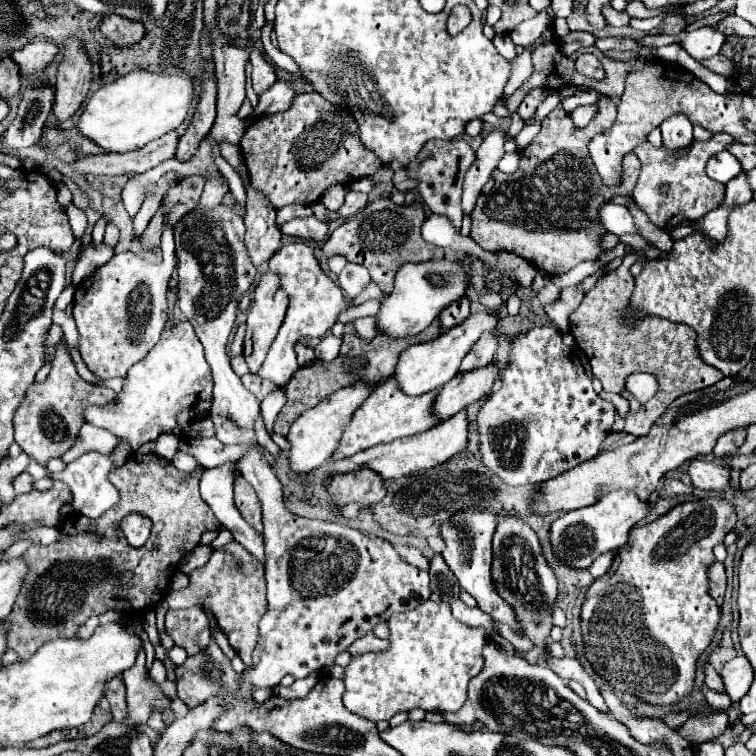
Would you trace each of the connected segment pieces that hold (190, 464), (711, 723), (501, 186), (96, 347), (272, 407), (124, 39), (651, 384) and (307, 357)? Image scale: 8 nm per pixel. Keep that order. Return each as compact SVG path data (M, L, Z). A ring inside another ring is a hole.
M176 451L172 463L174 463L174 467L180 469L180 471L192 471L192 469L196 469L196 459L194 459L190 453Z
M714 713L704 718L689 718L684 725L676 731L693 744L701 744L708 740L717 739L725 730L728 717L725 713Z
M600 93L600 99L596 101L596 105L598 105L598 113L590 121L590 125L584 129L576 129L572 125L570 117L544 119L542 131L522 151L520 169L512 175L500 173L498 169L492 173L494 187L492 187L490 195L482 195L482 199L478 199L478 203L470 215L472 217L472 239L478 245L482 245L484 249L490 249L490 251L506 249L506 251L524 255L524 259L530 259L538 269L550 271L550 275L566 273L584 261L598 261L600 255L606 253L606 249L602 249L602 237L606 235L606 229L600 223L600 205L608 203L616 193L632 191L638 181L638 173L640 173L642 165L640 165L638 157L634 157L634 153L628 153L626 161L622 163L624 183L616 189L608 189L602 183L602 179L598 177L598 171L594 169L594 163L590 161L590 155L588 155L588 141L614 123L616 103L608 95Z
M164 219L162 257L140 257L131 251L116 253L76 287L74 321L80 333L80 351L86 353L86 365L94 375L126 377L130 365L146 357L152 345L160 341L168 317L168 281L178 265L172 233L174 227Z
M283 390L275 391L268 395L260 404L264 421L269 421L269 428L274 427L277 415L286 403Z
M106 15L100 21L100 31L106 39L110 39L114 45L134 45L144 37L144 25L138 21L130 21L120 15Z
M632 373L628 379L626 379L626 391L630 395L634 395L640 403L646 403L654 397L658 389L658 381L654 375L650 373Z
M296 343L296 355L298 355L300 367L310 367L314 363L314 351L302 343Z

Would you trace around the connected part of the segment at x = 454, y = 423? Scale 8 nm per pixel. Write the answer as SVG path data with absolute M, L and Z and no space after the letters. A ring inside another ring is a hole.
M460 411L456 413L454 417L438 423L436 427L424 431L424 433L418 433L418 435L412 435L412 437L402 437L402 439L396 439L392 443L384 443L384 445L376 445L376 447L370 447L366 451L360 451L348 459L342 459L338 463L332 463L332 465L326 465L326 467L320 467L316 471L312 471L308 475L308 479L312 483L322 483L326 477L332 477L334 473L346 473L346 471L358 471L362 467L370 467L374 469L376 473L380 473L384 479L398 479L398 477L404 477L404 475L410 475L414 471L422 471L422 469L432 469L432 467L438 467L442 463L446 463L448 459L452 459L454 455L458 453L464 453L468 449L468 435L470 435L470 421L468 421L468 415L466 411Z

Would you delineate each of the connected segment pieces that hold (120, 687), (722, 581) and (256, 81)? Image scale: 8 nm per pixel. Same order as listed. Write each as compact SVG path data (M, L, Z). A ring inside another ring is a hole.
M120 675L108 681L108 685L106 685L106 701L110 705L110 711L114 715L114 720L125 720L128 714L126 689L124 689L124 681L122 681Z
M714 563L710 567L710 595L716 599L718 605L722 605L724 601L724 591L726 591L726 569L722 563Z
M256 43L256 49L250 55L250 63L252 63L252 85L254 85L254 91L260 95L276 81L272 63L266 61L260 53L260 43Z

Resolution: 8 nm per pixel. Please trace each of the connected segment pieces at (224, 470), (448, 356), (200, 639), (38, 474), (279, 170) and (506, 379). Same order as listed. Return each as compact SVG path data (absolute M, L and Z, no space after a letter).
M232 463L206 469L200 477L202 499L210 505L222 527L230 529L240 545L244 545L254 557L258 557L258 561L266 563L262 533L254 533L254 529L250 529L250 525L234 505L234 469L236 465Z
M480 311L480 313L468 315L460 325L454 325L454 329L446 329L434 341L410 345L400 355L400 361L398 361L396 371L394 371L394 377L400 385L400 389L406 395L422 395L422 393L428 393L432 389L440 389L444 383L448 383L458 373L458 365L462 363L462 357L466 357L466 353L470 353L470 349L474 347L478 337L482 337L482 333L496 329L496 325L498 325L496 313Z
M170 609L166 613L166 633L176 645L184 648L189 656L203 651L210 643L208 617L202 609Z
M86 453L82 457L78 457L76 461L68 463L66 469L62 473L47 473L46 470L39 465L33 458L30 458L26 471L32 475L34 480L42 479L43 477L51 477L52 479L60 479L64 483L70 485L70 491L74 495L72 507L90 517L90 519L98 519L102 517L102 513L106 511L106 505L114 505L120 499L120 494L116 487L108 479L110 471L112 471L112 463L108 455L98 455L98 453Z
M314 91L296 95L290 109L284 113L256 117L248 125L240 141L240 149L250 169L250 185L260 193L264 193L276 209L284 205L312 205L322 197L322 193L330 185L350 185L364 175L374 175L382 167L382 161L360 143L358 125L352 113L346 111L344 107L328 103L322 95Z
M534 327L528 335L516 337L512 353L500 381L488 395L486 405L478 415L480 453L490 473L498 475L508 485L534 485L554 479L566 469L574 469L600 453L602 441L612 431L616 409L610 401L604 401L592 387L592 381L584 373L578 353L562 343L562 333L556 327Z

